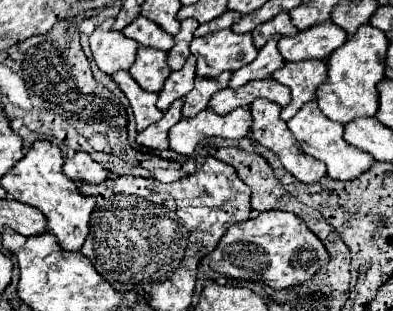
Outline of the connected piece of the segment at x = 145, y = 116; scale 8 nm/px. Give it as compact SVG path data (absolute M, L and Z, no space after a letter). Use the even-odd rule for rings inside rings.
M114 72L112 80L120 86L120 90L124 92L124 96L128 98L132 110L134 110L134 118L136 118L136 130L146 130L150 124L158 122L162 118L162 112L156 108L156 94L150 94L146 90L142 90L130 76L130 72Z

